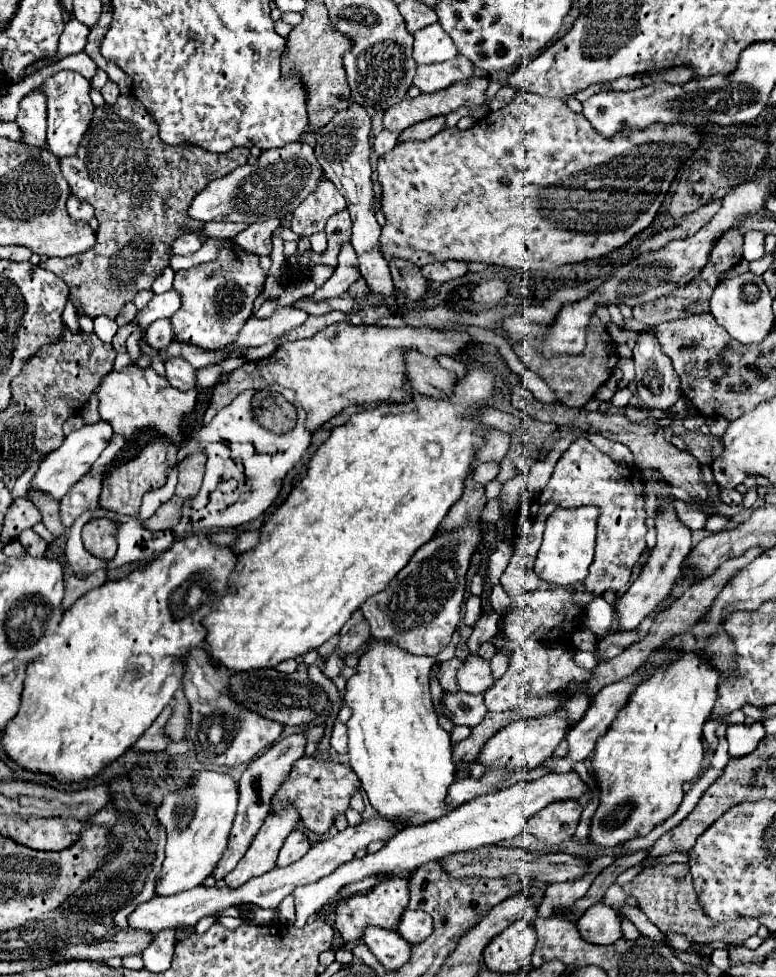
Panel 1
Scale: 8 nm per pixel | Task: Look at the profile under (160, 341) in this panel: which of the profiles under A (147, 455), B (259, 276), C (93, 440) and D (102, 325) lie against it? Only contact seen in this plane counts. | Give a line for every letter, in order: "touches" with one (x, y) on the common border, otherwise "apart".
A: apart
B: touches (172, 328)
C: apart
D: apart

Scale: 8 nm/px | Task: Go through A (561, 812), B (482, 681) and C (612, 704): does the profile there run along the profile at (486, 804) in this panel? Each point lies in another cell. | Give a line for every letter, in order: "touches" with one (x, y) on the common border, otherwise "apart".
A: touches (546, 806)
B: apart
C: touches (561, 773)

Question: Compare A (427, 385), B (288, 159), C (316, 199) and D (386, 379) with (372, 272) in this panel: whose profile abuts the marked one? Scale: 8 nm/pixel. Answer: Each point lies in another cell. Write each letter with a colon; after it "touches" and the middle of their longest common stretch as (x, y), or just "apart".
A: apart
B: touches (318, 162)
C: touches (338, 190)
D: apart

